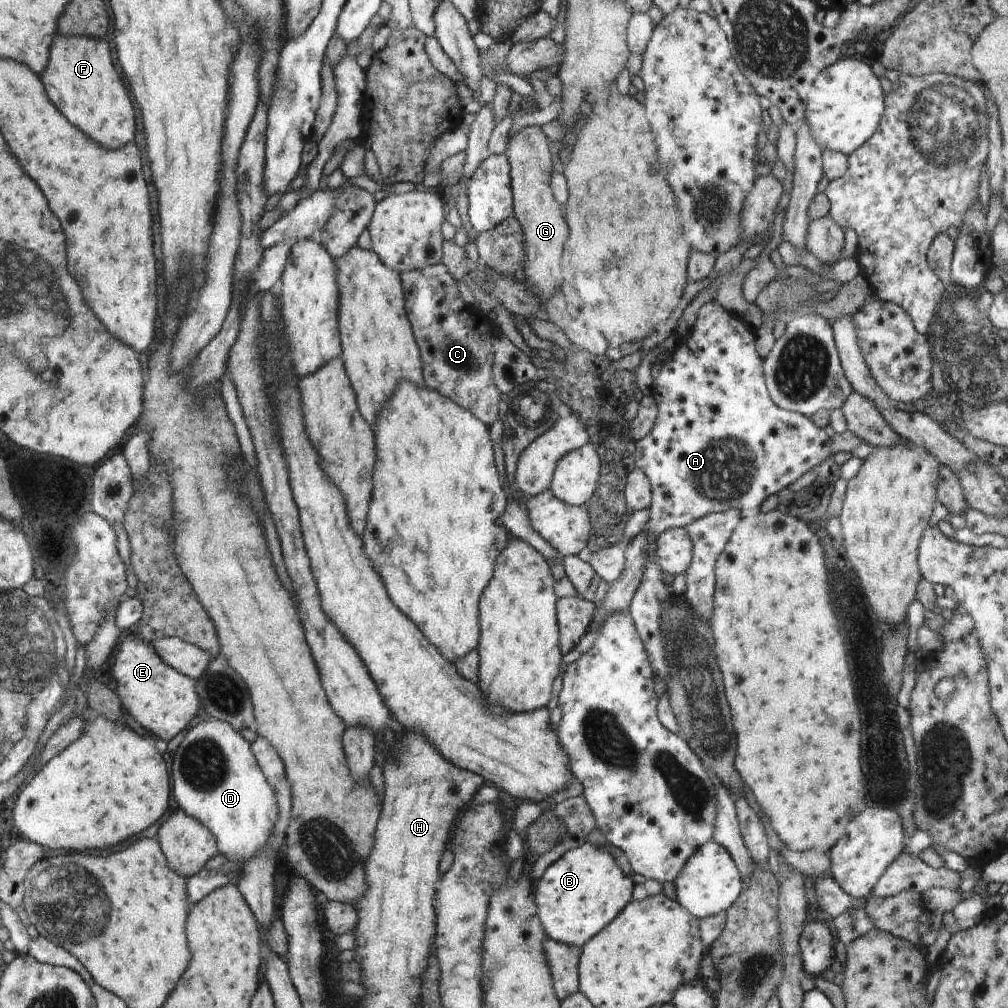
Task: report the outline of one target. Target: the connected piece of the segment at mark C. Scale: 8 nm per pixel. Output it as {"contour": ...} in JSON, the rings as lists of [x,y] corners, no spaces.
{"contour":[[[442,262],[425,269],[414,269],[410,274],[402,274],[401,281],[406,282],[406,290],[410,290],[409,321],[412,323],[416,341],[420,344],[425,386],[450,397],[454,402],[472,411],[483,423],[492,425],[500,412],[498,404],[500,400],[504,400],[492,380],[492,360],[495,353],[493,342],[501,334],[500,326],[492,318],[480,319],[480,315],[492,317],[489,313],[480,311],[479,314],[474,314],[466,310],[454,278],[450,278]]]}

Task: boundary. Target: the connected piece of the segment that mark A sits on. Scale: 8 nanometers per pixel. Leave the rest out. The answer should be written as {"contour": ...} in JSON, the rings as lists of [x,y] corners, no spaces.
{"contour":[[[716,298],[712,299],[711,301],[704,303],[697,314],[696,321],[694,322],[693,326],[690,328],[688,331],[688,334],[684,338],[680,338],[676,342],[676,346],[671,350],[672,352],[672,360],[669,361],[664,361],[661,365],[662,367],[660,368],[660,372],[658,372],[658,376],[656,376],[656,379],[654,380],[653,384],[655,385],[655,391],[656,395],[653,396],[655,398],[656,404],[657,404],[657,417],[656,417],[656,422],[654,422],[654,426],[652,427],[652,430],[644,437],[641,438],[641,440],[637,440],[635,442],[635,451],[633,452],[633,458],[634,458],[634,467],[638,467],[640,470],[645,471],[645,474],[649,477],[649,482],[652,484],[652,504],[649,506],[649,517],[647,520],[647,523],[645,524],[645,530],[647,531],[647,538],[649,539],[649,543],[646,549],[646,558],[645,558],[645,565],[644,565],[644,570],[641,576],[641,579],[639,580],[638,586],[636,587],[634,596],[632,597],[632,600],[630,601],[630,604],[628,606],[628,614],[631,616],[633,619],[633,623],[637,627],[638,634],[641,635],[642,642],[645,645],[645,651],[649,655],[649,663],[650,666],[653,667],[653,671],[658,675],[658,678],[660,680],[663,680],[664,684],[667,686],[667,696],[668,694],[668,686],[671,684],[671,662],[669,661],[669,658],[667,657],[667,644],[665,642],[665,634],[663,633],[663,628],[662,628],[662,614],[663,614],[663,601],[666,601],[670,596],[670,591],[671,588],[668,587],[664,583],[664,571],[661,569],[661,566],[659,565],[659,560],[657,559],[657,538],[659,535],[665,532],[665,530],[668,529],[674,529],[677,527],[680,528],[685,528],[685,526],[688,526],[691,522],[694,522],[694,520],[698,520],[699,518],[705,517],[706,515],[711,515],[712,513],[723,513],[726,512],[727,510],[730,509],[740,509],[741,512],[750,510],[751,508],[756,508],[756,506],[759,506],[768,498],[768,496],[772,496],[772,494],[776,494],[779,490],[782,490],[783,488],[786,488],[787,486],[790,486],[793,484],[794,481],[802,474],[804,474],[806,471],[810,470],[811,468],[816,468],[818,464],[820,464],[823,460],[826,460],[832,452],[832,447],[830,446],[830,438],[826,435],[826,432],[824,429],[821,429],[820,427],[817,427],[811,420],[808,418],[806,415],[800,414],[800,413],[795,413],[795,412],[790,412],[787,410],[782,410],[781,407],[777,405],[773,401],[773,399],[770,398],[769,395],[769,389],[767,386],[767,382],[765,381],[764,378],[764,371],[763,371],[763,361],[764,361],[764,356],[763,353],[759,352],[756,350],[756,334],[754,332],[748,332],[748,326],[746,326],[746,322],[742,320],[742,316],[739,315],[738,313],[735,313],[734,311],[727,311],[725,307],[723,307],[717,300]]]}

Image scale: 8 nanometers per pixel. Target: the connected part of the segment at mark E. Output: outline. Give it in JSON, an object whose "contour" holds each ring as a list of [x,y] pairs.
{"contour":[[[134,630],[127,637],[122,636],[121,643],[113,674],[126,710],[131,714],[134,724],[150,736],[168,742],[174,740],[202,706],[196,682],[192,677],[170,666],[152,643],[146,642]]]}

